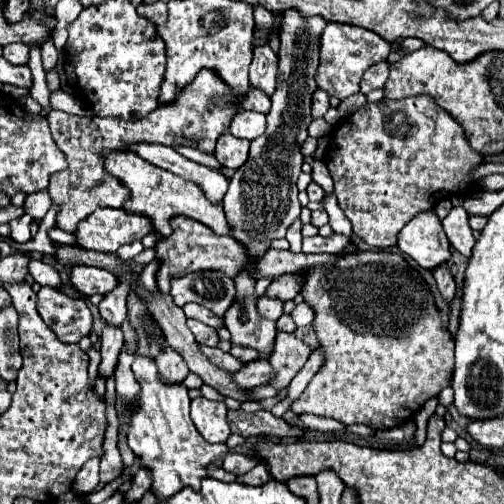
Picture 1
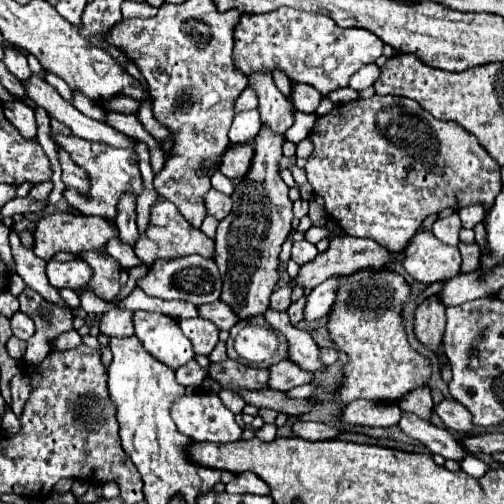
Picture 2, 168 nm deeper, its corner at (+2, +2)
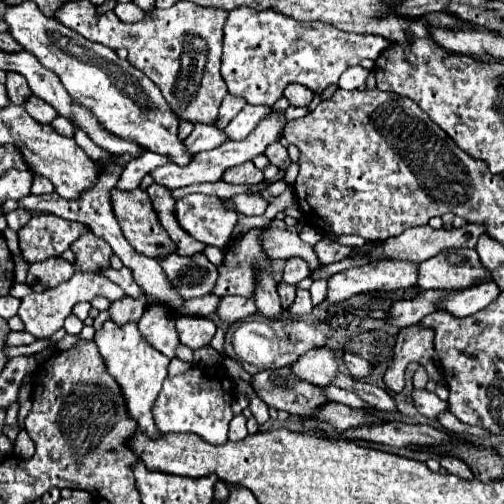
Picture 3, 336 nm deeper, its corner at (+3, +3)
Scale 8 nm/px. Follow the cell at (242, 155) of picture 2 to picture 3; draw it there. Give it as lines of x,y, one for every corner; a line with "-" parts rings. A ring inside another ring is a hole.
251,161
231,167
229,171
225,171
223,181
227,183
235,183
235,185
257,185
263,181
263,171
259,171

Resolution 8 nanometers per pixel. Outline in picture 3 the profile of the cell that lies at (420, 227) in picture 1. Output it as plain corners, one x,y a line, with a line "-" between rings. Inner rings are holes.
449,249
419,265
421,289
461,291
483,283
489,277
475,249

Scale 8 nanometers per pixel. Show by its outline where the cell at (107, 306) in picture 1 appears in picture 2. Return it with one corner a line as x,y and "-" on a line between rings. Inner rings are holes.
82,252
82,260
86,260
94,270
94,280
90,282
94,294
106,302
114,302
120,292
118,262
114,262
106,252

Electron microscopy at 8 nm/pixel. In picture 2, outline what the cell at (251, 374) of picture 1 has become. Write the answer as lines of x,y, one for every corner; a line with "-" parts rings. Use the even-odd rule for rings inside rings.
282,360
274,366
270,366
270,378
268,378
268,386
272,390
290,390
294,386
306,384
312,380
312,372
306,372
302,368
298,368
296,364

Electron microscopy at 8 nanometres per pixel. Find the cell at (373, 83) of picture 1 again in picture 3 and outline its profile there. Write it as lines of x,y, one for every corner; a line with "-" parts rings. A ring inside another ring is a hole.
355,65
355,67
349,67
349,69
341,75
341,79
339,79
337,85
339,85
341,89
359,89
359,87
365,85
367,75
369,75
367,69

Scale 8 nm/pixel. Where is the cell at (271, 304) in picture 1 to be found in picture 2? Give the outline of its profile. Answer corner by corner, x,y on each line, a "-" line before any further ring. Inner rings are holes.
282,286
282,288
276,288
270,296
270,308
272,310
278,310
278,312
286,312
288,306
292,304
290,302
290,294
292,294
292,288
290,286

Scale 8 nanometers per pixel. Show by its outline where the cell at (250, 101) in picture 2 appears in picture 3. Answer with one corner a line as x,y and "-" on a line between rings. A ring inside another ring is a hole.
225,95
225,99
223,99
223,103
221,103
221,107
219,107
219,115
217,115
217,121
215,121
215,127
219,127
219,129
225,129
227,127
227,123
245,107
247,103
245,101
241,101
241,99
237,99
237,97
233,97
233,95

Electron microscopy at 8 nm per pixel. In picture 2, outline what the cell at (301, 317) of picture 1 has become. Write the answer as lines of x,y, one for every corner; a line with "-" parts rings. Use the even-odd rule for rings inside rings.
328,278
324,284
318,284
306,296
304,320
320,320
322,316
328,314
332,302
334,302
334,296
336,296
336,286
338,286
338,282
334,278

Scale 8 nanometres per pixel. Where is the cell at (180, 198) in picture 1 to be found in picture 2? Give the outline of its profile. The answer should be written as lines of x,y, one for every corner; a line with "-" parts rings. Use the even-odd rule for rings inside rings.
54,136
52,138
70,152
72,160
86,168
90,174
90,192
86,196
82,196
76,190
64,190
64,198
68,200
70,206
74,206
76,210
80,210
82,214
88,216
106,216
108,220
116,220
118,214
118,200
124,194
132,194
134,198
140,196
140,192
144,190
144,182
142,182
142,174
138,168
138,156
134,152
126,152
126,150
118,150
118,148
106,148
106,144
94,144
90,140
82,140
78,136

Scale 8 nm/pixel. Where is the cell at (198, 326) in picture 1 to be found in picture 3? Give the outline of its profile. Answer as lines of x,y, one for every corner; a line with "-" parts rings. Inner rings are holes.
179,315
175,327
179,333
179,341
191,349
207,347
217,329
215,323
207,317
189,317
189,315

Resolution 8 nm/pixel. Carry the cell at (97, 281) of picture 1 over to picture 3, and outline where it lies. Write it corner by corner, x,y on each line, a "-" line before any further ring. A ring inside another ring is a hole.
63,257
57,259
45,259
39,263
31,263
27,271
27,285
33,291
45,291
49,287
57,287
59,283
67,281
73,275
73,265
65,261

